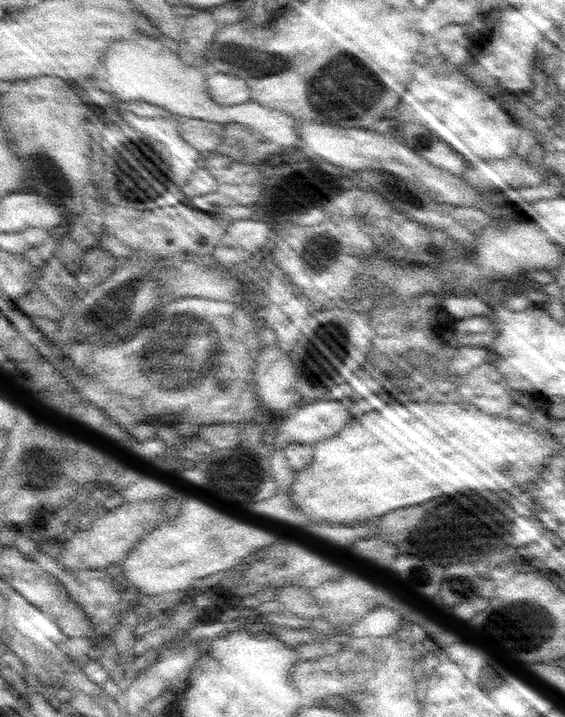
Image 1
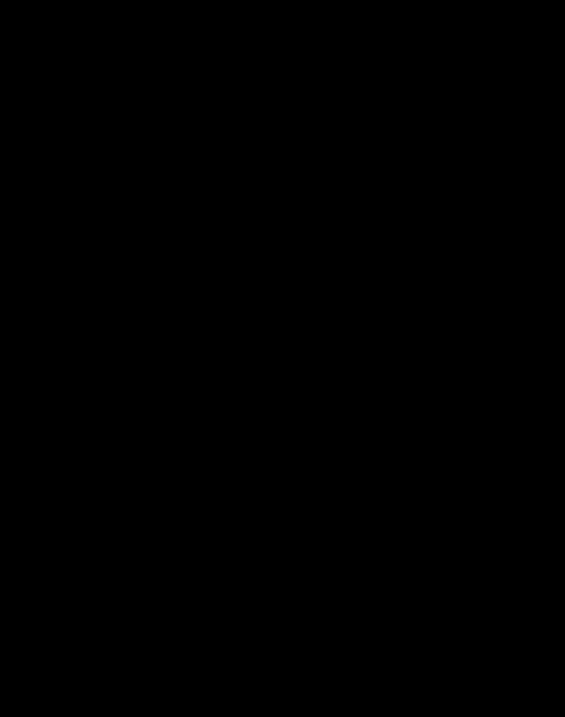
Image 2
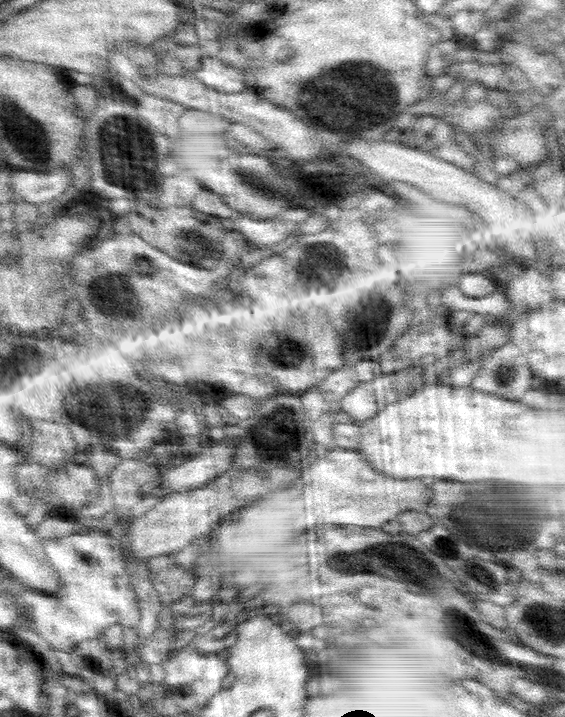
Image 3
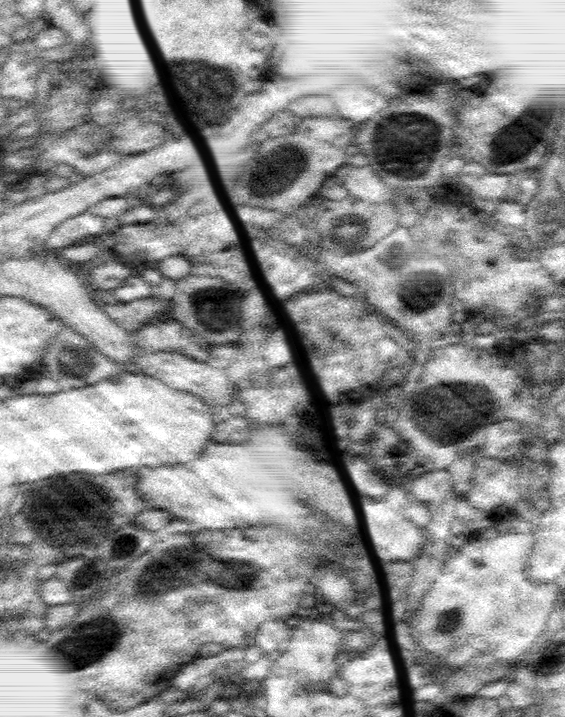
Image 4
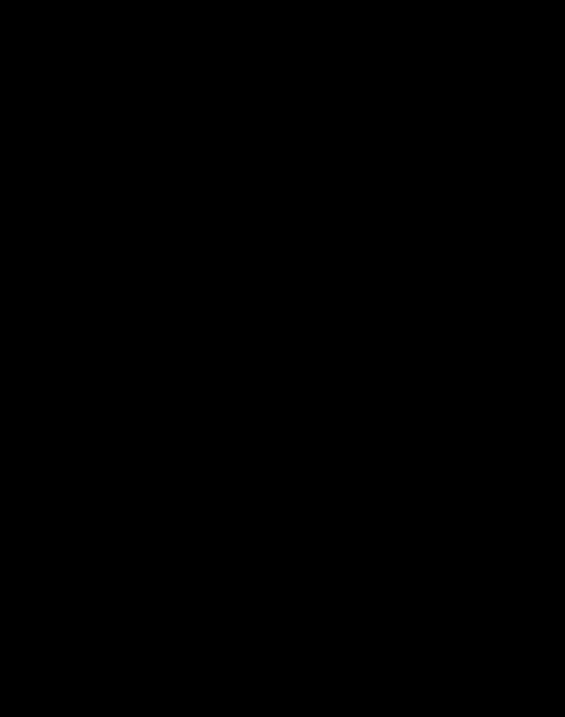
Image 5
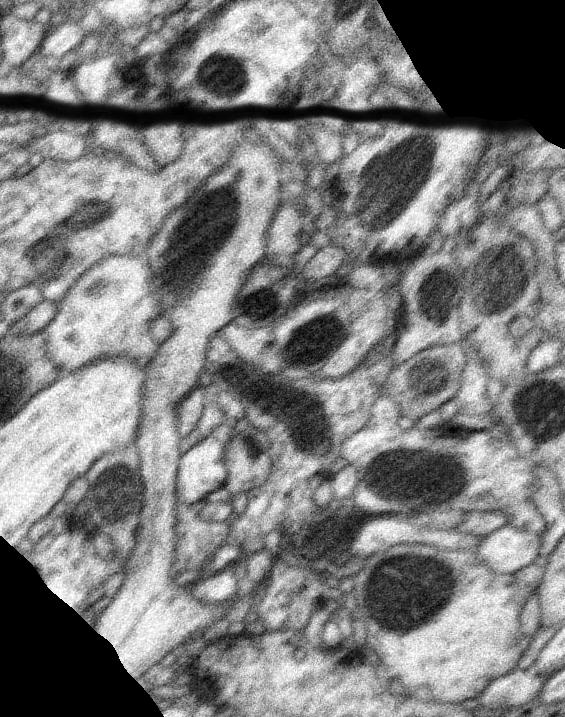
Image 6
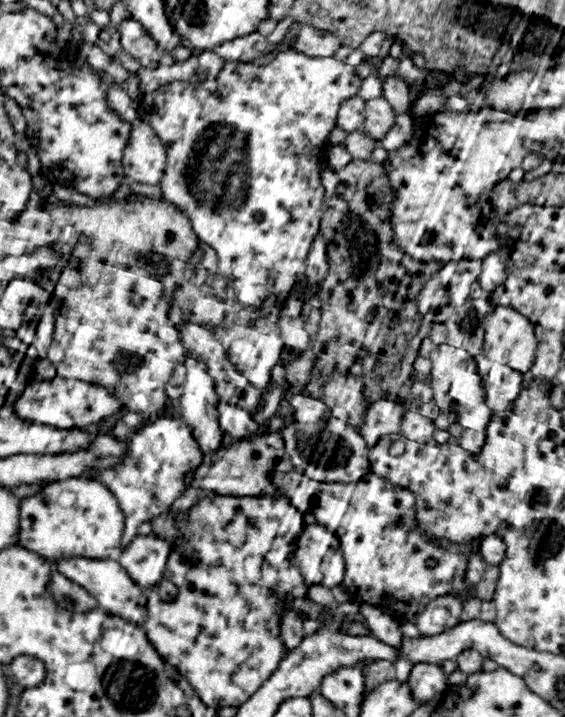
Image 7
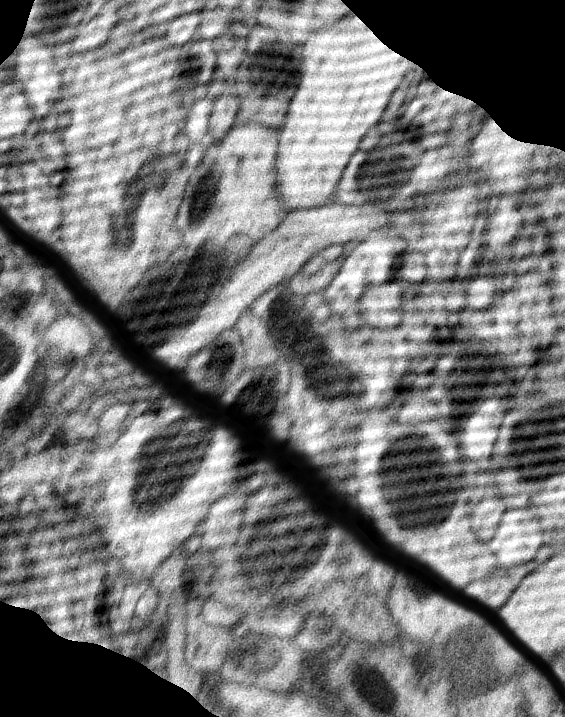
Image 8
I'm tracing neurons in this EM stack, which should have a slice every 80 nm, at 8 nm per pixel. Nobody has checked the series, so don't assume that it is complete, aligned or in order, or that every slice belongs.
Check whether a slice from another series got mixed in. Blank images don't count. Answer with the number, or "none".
7

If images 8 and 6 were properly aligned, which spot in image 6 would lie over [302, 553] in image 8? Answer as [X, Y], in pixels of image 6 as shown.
[509, 290]

